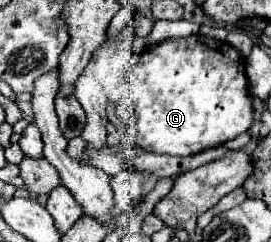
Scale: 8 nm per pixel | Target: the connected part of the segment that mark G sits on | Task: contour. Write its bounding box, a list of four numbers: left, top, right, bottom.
[126,34,254,156]

